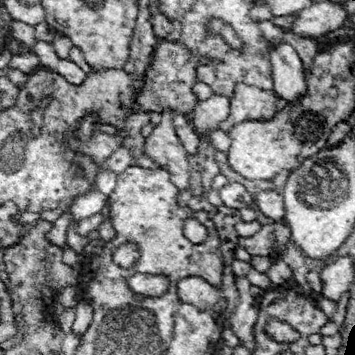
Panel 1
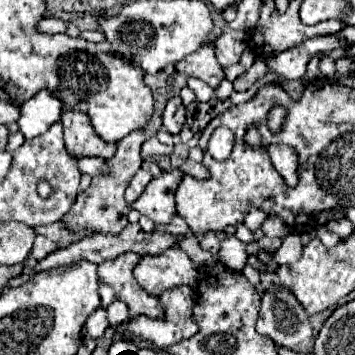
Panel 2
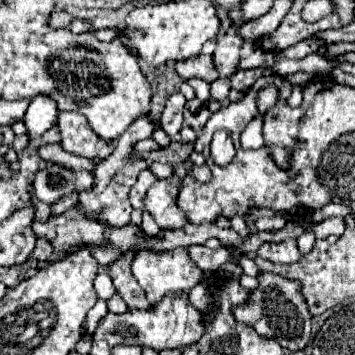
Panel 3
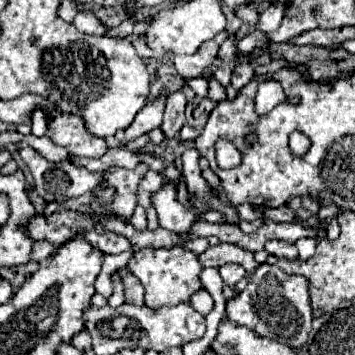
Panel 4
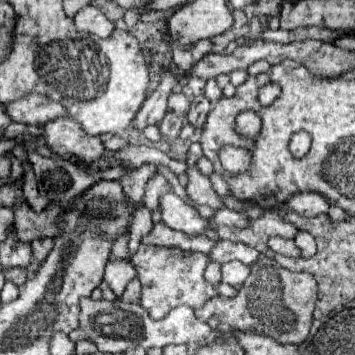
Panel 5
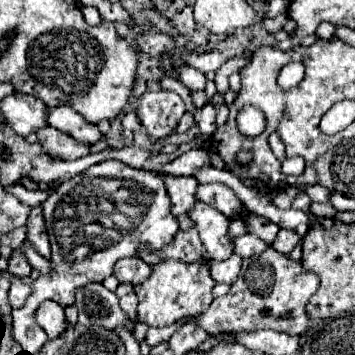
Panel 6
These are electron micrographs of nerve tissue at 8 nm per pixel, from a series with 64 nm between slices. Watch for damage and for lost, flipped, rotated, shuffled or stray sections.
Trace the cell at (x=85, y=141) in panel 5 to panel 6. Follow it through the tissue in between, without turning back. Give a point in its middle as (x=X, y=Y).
(x=58, y=144)

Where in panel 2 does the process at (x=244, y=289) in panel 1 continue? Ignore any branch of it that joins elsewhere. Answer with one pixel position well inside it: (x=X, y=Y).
(x=292, y=65)

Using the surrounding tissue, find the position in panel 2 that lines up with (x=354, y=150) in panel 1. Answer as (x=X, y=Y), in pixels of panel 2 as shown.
(x=90, y=21)

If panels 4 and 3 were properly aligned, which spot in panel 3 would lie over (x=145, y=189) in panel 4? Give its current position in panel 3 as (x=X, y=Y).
(x=145, y=189)

